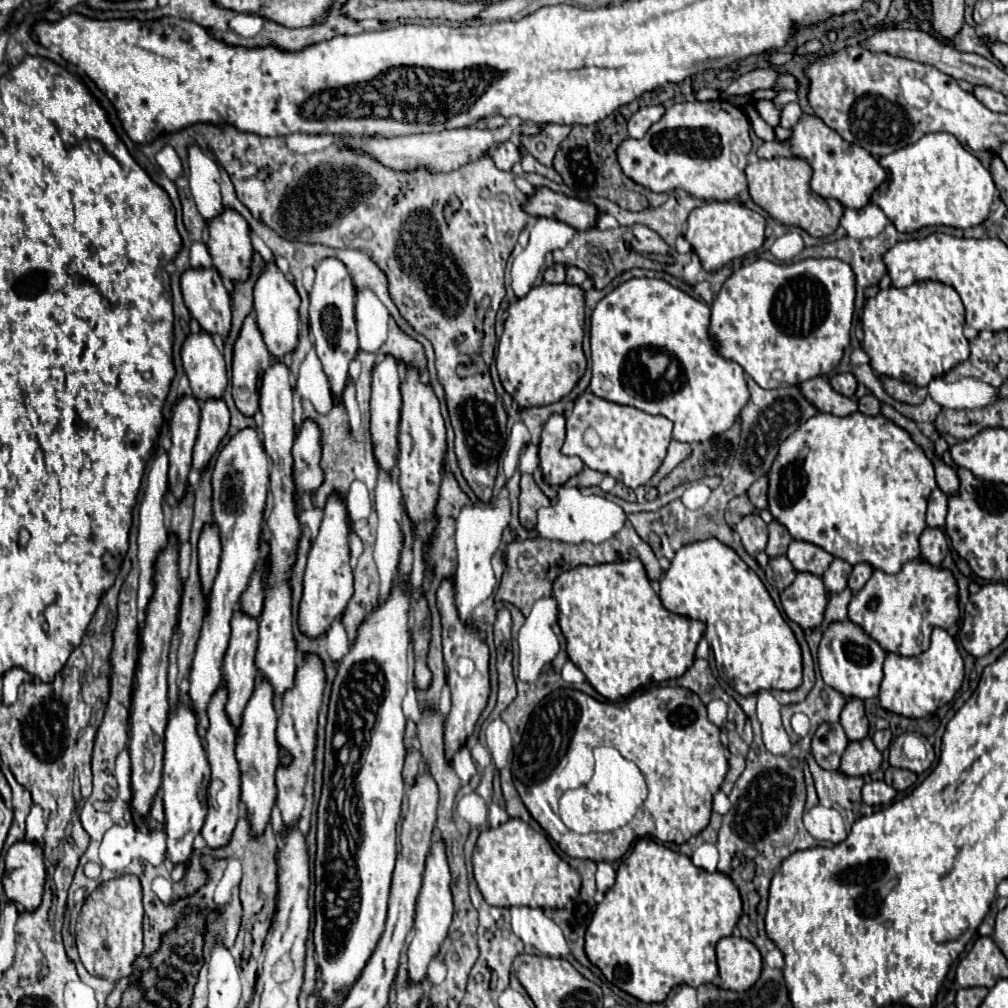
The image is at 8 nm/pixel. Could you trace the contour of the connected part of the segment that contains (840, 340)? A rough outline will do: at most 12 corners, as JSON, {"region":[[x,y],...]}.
{"region":[[756,260],[712,306],[716,354],[766,390],[828,374],[856,276]]}

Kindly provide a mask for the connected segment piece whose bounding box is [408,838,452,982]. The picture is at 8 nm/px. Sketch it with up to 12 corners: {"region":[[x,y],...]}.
{"region":[[444,840],[432,842],[408,948],[420,982],[452,922]]}

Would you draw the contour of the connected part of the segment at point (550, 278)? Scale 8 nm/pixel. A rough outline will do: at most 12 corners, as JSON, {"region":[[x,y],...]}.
{"region":[[552,264],[544,272],[544,282],[562,284],[566,266]]}

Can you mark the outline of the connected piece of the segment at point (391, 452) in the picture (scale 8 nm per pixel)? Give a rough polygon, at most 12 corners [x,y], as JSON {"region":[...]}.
{"region":[[384,354],[372,368],[374,456],[386,472],[398,454],[398,364]]}

